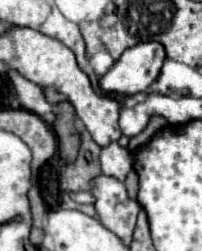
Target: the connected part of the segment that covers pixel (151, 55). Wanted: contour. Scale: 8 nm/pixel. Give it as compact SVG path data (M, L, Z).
M142 42L128 48L120 60L100 78L100 90L106 94L132 96L144 92L160 74L166 52L158 42Z

